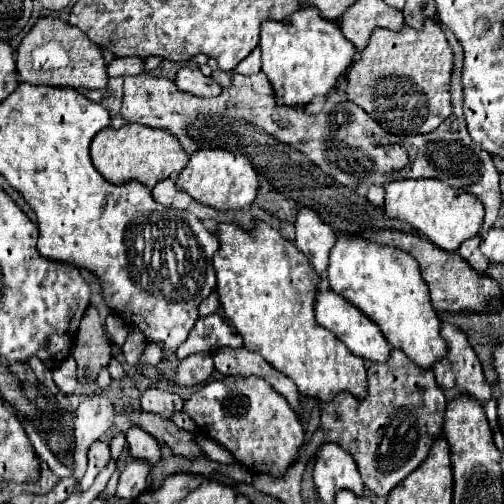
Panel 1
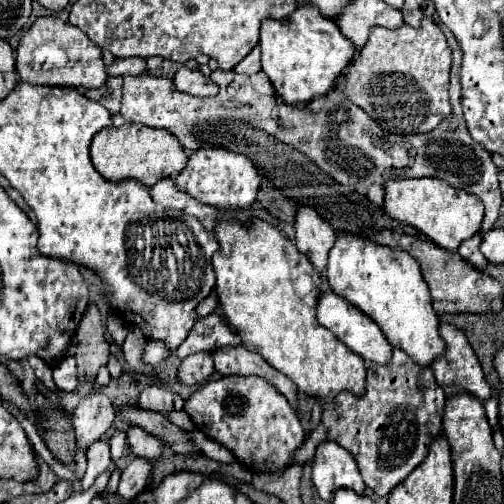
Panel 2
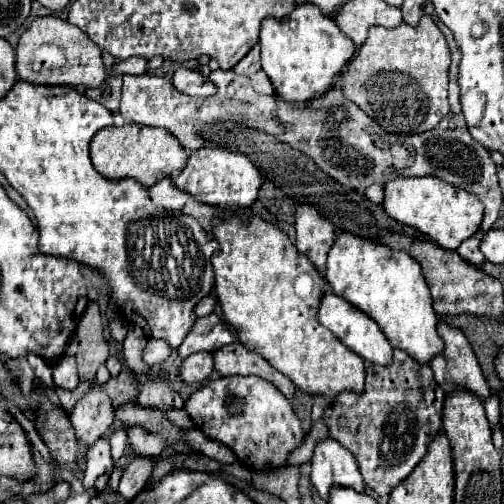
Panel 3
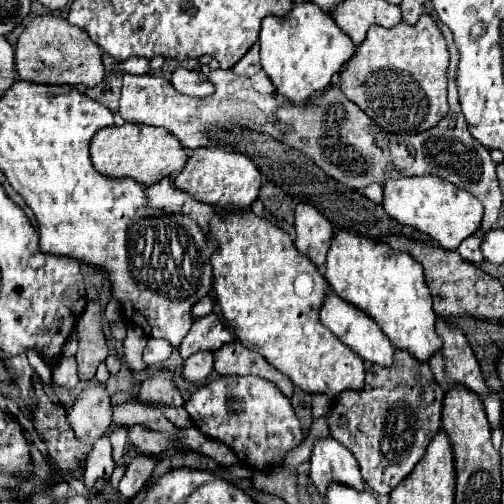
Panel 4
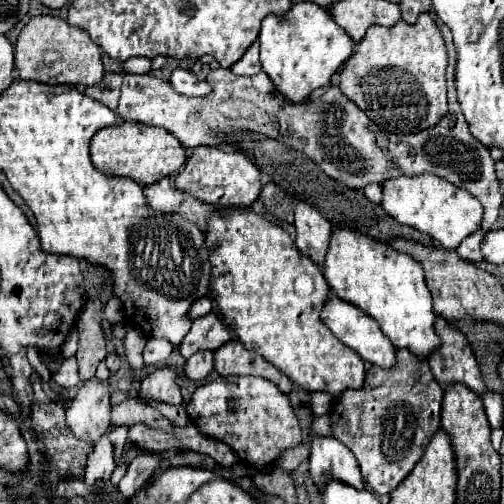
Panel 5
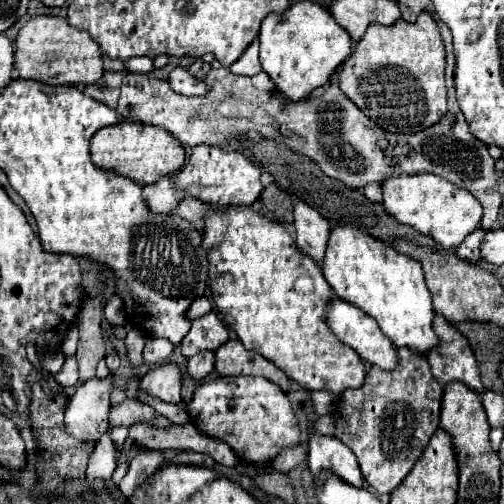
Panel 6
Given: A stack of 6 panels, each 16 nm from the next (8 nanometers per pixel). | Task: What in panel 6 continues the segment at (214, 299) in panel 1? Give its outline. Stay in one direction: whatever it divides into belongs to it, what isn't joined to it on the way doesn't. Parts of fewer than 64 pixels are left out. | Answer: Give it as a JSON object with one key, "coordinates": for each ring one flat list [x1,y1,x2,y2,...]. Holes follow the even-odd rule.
{"coordinates":[[206,296,196,298,194,304,188,308,188,318,190,318,190,320,196,320,196,318,208,314,210,310,212,310,212,302,210,302,210,298,206,298]]}

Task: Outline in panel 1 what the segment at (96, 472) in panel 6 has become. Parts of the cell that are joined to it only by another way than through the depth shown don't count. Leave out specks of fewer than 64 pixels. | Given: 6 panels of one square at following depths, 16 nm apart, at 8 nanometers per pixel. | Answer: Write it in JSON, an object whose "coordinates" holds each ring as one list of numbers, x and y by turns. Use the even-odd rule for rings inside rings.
{"coordinates":[[94,442,90,446,90,452,88,452,88,470,82,476,82,480,80,480,80,492,88,490,92,486,96,474,108,464,108,460,110,460,110,448,108,448,108,444]]}

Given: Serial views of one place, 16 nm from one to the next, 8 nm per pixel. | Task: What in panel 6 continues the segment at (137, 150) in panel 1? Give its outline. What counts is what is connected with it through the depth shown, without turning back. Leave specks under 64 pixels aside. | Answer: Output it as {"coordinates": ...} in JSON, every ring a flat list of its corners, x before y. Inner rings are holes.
{"coordinates":[[122,122,98,130,90,140,90,154,96,168,132,178,140,186,154,184,162,176,182,170,186,160,184,146,170,132,158,126,148,126,138,122]]}

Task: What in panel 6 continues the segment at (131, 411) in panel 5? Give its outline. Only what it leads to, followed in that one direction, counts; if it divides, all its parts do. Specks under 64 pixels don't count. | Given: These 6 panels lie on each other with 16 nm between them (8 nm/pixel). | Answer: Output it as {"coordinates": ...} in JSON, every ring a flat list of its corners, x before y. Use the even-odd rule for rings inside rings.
{"coordinates":[[126,398,124,402,112,406,110,410,110,426,132,426,138,422,146,422,154,428,168,428,172,426,160,412,152,406,140,402,138,398]]}

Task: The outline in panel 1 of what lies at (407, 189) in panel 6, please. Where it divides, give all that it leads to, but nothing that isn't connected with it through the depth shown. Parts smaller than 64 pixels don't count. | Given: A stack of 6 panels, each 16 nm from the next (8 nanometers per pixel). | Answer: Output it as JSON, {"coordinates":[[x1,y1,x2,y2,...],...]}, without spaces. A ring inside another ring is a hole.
{"coordinates":[[394,180,386,186,384,212,390,218,408,222,422,236,432,240,438,248,446,252,456,252,460,244,476,236,484,222,484,206,476,196,450,188,440,180]]}

